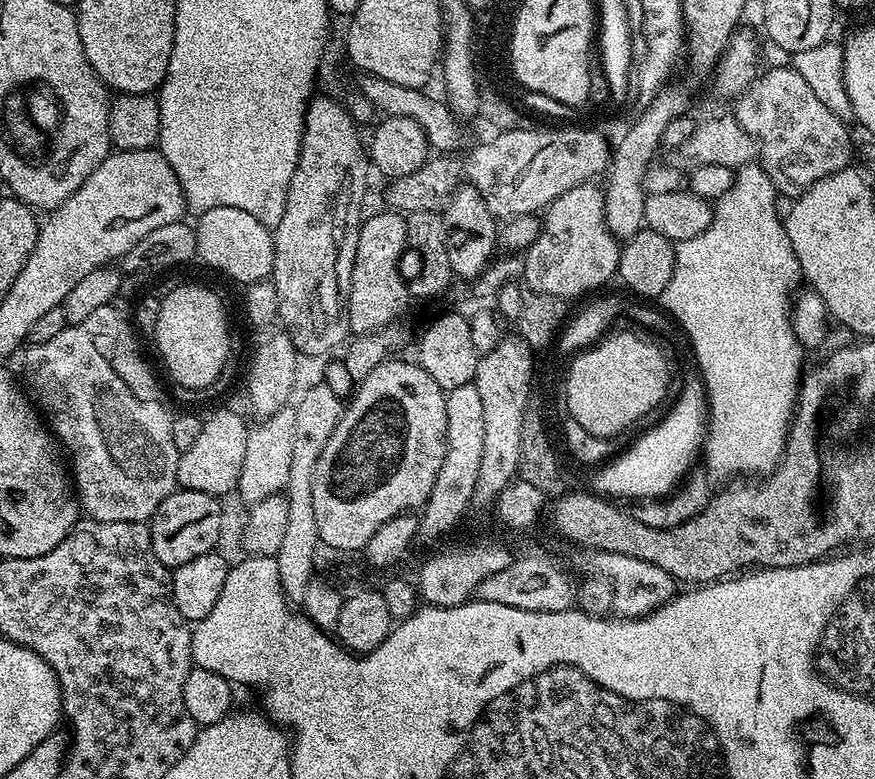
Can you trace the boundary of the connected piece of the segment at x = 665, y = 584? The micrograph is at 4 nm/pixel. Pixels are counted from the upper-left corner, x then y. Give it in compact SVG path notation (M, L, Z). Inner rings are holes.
M588 550L583 555L576 599L579 611L590 616L637 620L640 616L649 616L677 595L678 581L666 574L662 566L654 566L654 562L644 562L642 558L630 558L630 554L617 552Z

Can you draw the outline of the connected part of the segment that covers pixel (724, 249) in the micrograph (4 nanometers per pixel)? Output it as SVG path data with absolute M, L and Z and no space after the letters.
M759 163L746 164L739 169L736 172L736 182L732 189L726 194L722 194L720 200L715 201L714 215L710 226L706 230L702 230L702 234L698 234L698 238L682 240L675 245L674 272L670 274L670 282L666 282L666 290L662 297L665 308L663 311L665 313L668 311L680 323L681 330L688 335L688 340L692 343L692 352L696 355L696 364L700 367L701 374L704 375L702 383L706 389L706 407L710 413L710 427L707 429L706 439L702 445L702 464L704 460L703 467L717 481L720 479L720 482L727 481L729 478L740 478L745 474L756 474L752 472L767 474L779 464L788 441L788 426L792 422L792 413L796 406L796 394L800 390L802 379L800 363L803 362L806 352L792 329L792 301L794 293L797 291L796 283L801 283L802 277L800 263L794 254L794 246L784 229L782 212L776 209L776 200L778 201L778 193L774 182L770 182L766 170L760 167Z

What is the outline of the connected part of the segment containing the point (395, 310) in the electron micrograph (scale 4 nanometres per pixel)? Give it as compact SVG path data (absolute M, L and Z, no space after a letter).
M383 211L374 213L369 220L367 217L361 223L358 234L358 250L351 274L352 286L348 289L348 326L356 334L377 332L380 328L386 328L389 324L399 321L404 303L409 303L410 300L405 277L400 277L400 259L408 248L408 222L399 212Z

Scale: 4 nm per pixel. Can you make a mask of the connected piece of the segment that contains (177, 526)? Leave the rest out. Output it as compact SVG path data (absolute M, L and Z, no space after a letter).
M180 488L171 492L162 502L162 506L158 506L150 521L152 545L154 554L158 554L158 562L171 570L198 558L198 554L213 551L220 540L220 527L224 524L220 504L217 497L194 490Z

